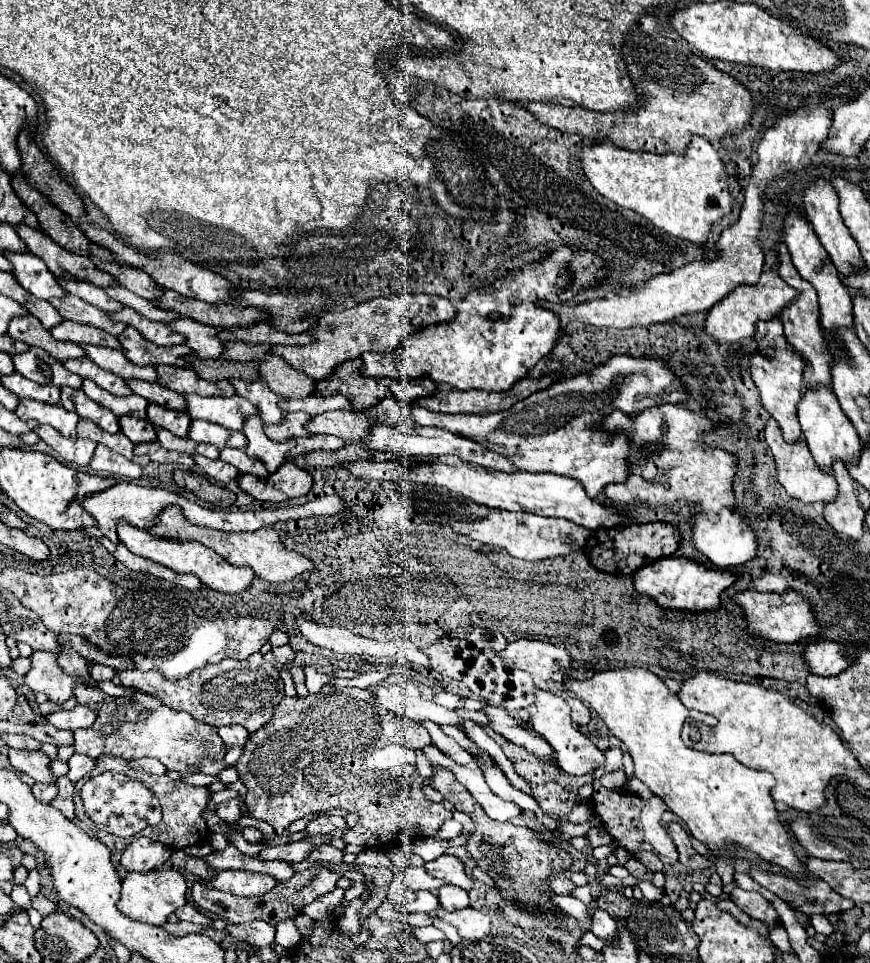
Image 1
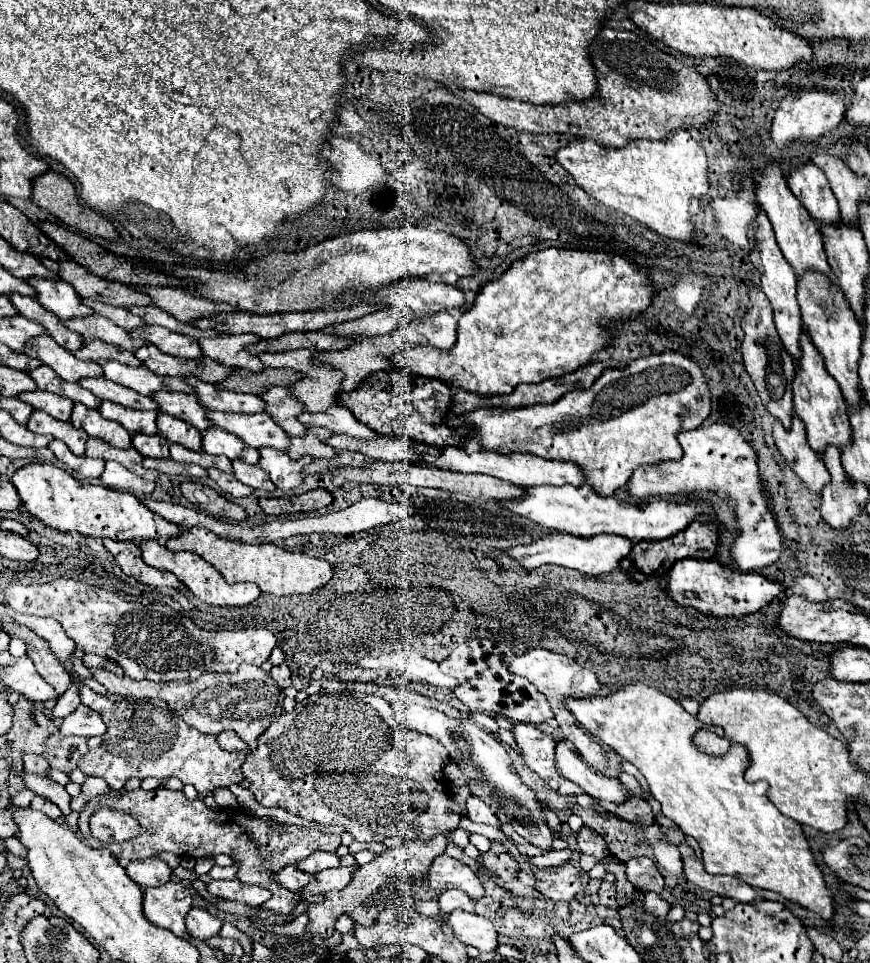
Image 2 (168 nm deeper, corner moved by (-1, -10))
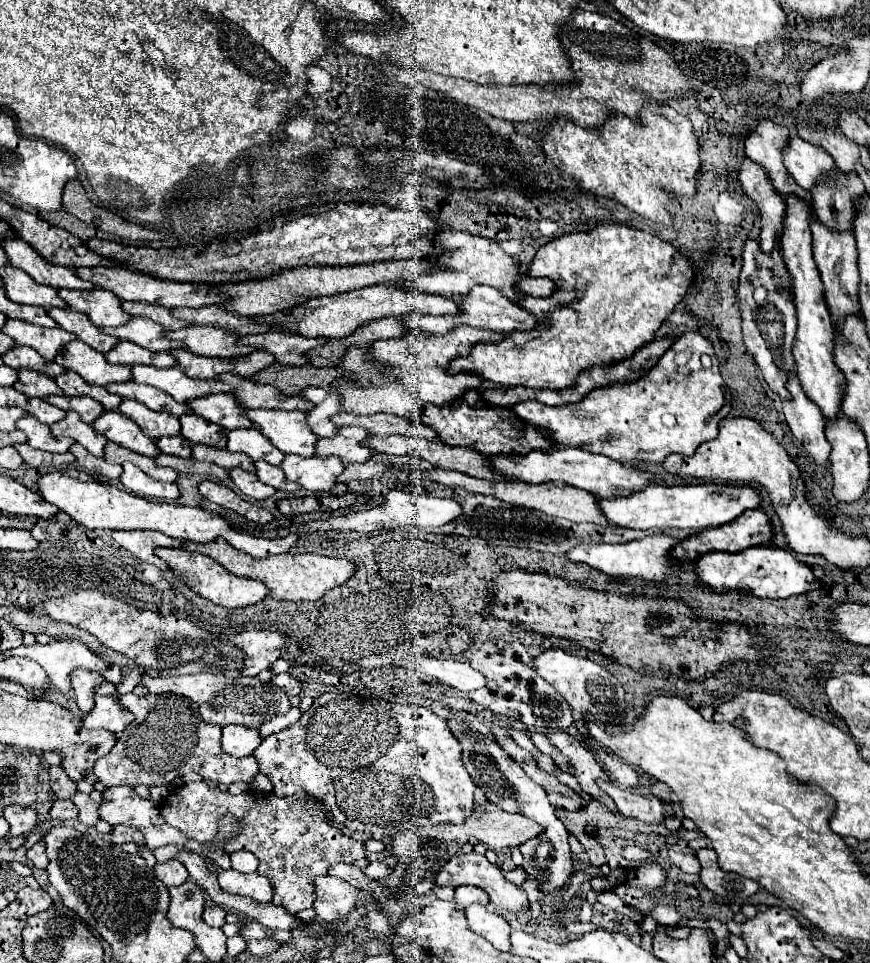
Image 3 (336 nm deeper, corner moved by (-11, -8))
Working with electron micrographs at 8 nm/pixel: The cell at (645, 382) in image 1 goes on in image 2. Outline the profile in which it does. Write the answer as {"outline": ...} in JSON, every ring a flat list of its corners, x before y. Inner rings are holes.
{"outline":[[666,350,662,354,652,354,652,356,646,356,646,358,638,358,634,360,632,364,628,364,624,370,618,370,618,368,608,368,602,372,602,376,592,384,592,388,588,390,572,390,570,394,562,396,560,400,556,400,554,404,532,404,532,406,522,406,522,408,480,408,480,410,474,410,474,412,468,412,464,416,450,416,448,424,452,428,458,428,458,426,468,426,472,428,472,438,480,440,484,448,490,448,490,450,496,450,496,452,530,452,530,454,536,454,536,456,542,456,542,458,554,458,554,460,572,460,576,462,578,466,582,466,584,474,586,474,586,480,588,484,598,492,598,494,604,494,604,496,610,496,614,494,618,488,622,488,632,472,642,466,642,464,656,464,656,462,662,462,662,460,680,460,682,458,682,446,678,442,678,432,684,432,684,430,694,430,694,428,700,428,702,422,710,416,710,390,708,390,708,382,700,370,698,364,694,364,692,358,686,358,682,356,680,352,674,352,674,350],[600,400,600,412,594,410,594,404]]}

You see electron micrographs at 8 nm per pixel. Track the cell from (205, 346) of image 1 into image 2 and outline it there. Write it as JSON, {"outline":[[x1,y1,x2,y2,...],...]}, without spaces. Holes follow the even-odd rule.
{"outline":[[224,334,218,338,200,338,200,348,204,356,210,356,212,360,224,364,224,366,236,366,236,368,248,368,252,372,262,372,264,364,258,356,250,356,246,348,250,344,258,344,262,340,254,334]]}

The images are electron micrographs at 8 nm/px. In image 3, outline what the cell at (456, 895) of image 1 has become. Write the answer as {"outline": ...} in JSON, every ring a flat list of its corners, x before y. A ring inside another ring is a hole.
{"outline":[[460,886,454,892,454,900,456,900,458,908,466,908,466,906,470,906,474,902,486,906,488,904,488,894,484,890,480,890,478,886]]}

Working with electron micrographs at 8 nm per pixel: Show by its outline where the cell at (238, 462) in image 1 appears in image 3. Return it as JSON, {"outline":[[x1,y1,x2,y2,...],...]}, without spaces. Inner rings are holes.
{"outline":[[256,460,254,466,256,466,256,476,258,476,258,480,264,482,264,484,268,484,268,486,272,486,272,488,276,488,276,490,294,492,294,490,300,488,300,486,296,486,296,484,292,484,292,482,288,482,288,480,284,478,284,472,282,472,280,466,272,466,272,464,264,462,264,460]]}

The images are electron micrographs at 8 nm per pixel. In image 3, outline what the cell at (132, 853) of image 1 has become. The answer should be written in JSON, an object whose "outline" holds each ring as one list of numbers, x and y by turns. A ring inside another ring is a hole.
{"outline":[[168,860,168,862,164,862,164,864,156,864,154,866,154,874,156,874,156,878,164,884,164,886,180,886,180,884,184,884,186,882,186,878,188,878,188,872,186,872,186,868,184,868,184,864,182,862,178,862,178,860]]}

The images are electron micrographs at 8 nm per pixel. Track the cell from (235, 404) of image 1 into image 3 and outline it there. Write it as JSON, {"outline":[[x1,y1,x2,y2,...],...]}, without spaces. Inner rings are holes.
{"outline":[[246,410,244,416,258,428,280,452,314,456,318,436,306,426,306,414,300,410]]}

